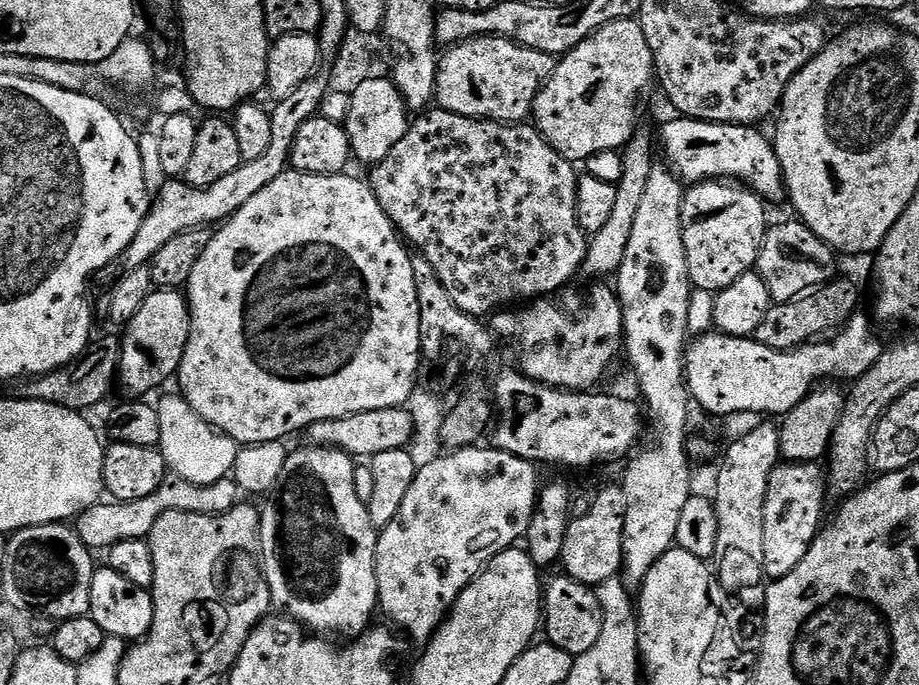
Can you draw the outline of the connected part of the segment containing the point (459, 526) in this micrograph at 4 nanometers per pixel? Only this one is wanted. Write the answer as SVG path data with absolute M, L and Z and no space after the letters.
M491 446L457 448L445 451L443 454L445 456L436 456L433 460L426 461L425 464L423 461L417 467L414 482L410 486L410 491L406 493L406 498L402 501L398 514L394 514L393 520L385 528L379 529L376 538L376 577L378 578L378 594L380 595L379 611L381 613L384 611L393 620L391 623L412 642L415 642L415 640L420 640L419 642L431 640L435 632L440 629L440 625L444 623L444 619L448 617L454 602L462 594L462 590L466 590L466 586L470 586L473 578L480 575L484 567L498 554L502 554L510 547L519 545L527 537L530 518L534 518L536 498L539 496L542 487L542 480L536 477L537 465L533 461L523 460L514 454L503 452Z

